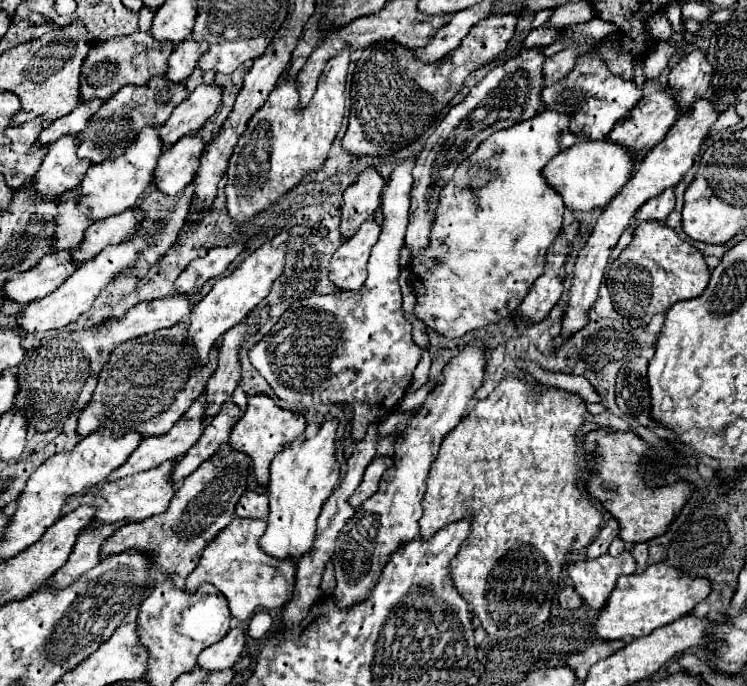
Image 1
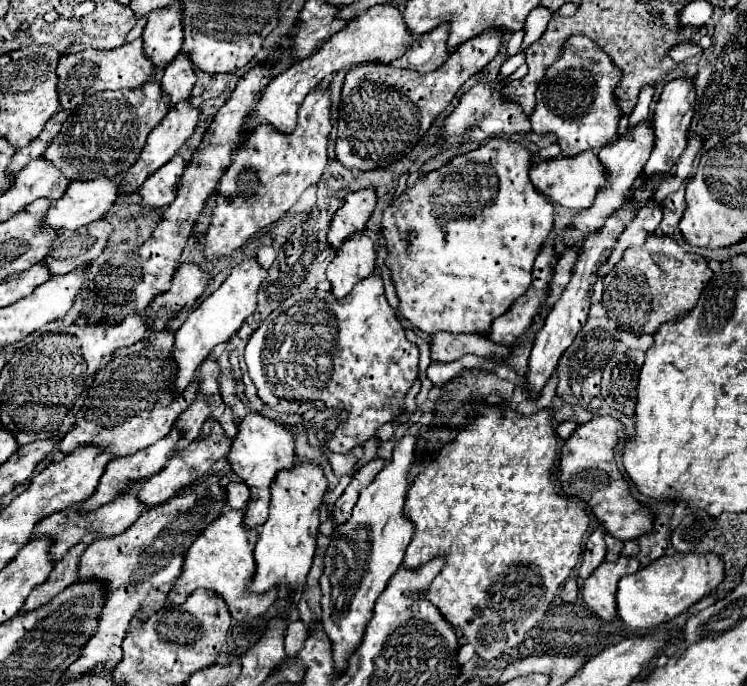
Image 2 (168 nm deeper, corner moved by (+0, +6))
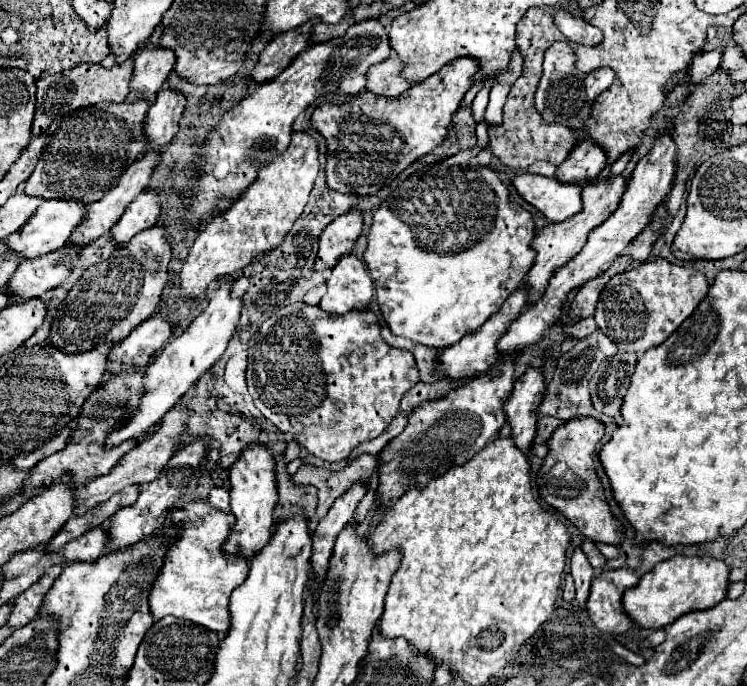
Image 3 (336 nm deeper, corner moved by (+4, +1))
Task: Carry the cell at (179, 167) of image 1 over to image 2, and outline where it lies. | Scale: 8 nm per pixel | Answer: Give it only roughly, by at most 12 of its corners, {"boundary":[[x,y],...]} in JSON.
{"boundary":[[175,155],[141,187],[141,211],[175,199],[185,163]]}

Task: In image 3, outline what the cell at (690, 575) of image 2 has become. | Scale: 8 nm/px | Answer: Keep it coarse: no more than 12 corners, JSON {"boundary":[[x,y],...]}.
{"boundary":[[673,556],[623,594],[639,628],[713,608],[729,566]]}

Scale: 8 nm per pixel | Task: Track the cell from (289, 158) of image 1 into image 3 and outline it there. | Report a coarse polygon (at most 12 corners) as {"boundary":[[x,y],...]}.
{"boundary":[[319,144],[289,148],[199,232],[181,294],[279,246],[319,172]]}

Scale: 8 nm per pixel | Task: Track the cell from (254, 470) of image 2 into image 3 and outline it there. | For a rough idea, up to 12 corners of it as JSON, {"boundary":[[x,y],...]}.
{"boundary":[[245,446],[229,468],[237,522],[225,554],[255,556],[279,500],[275,458]]}

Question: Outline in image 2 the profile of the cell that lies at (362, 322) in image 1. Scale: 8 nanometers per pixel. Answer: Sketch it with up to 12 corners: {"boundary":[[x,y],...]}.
{"boundary":[[383,281],[285,299],[245,349],[279,413],[347,411],[349,453],[417,379]]}

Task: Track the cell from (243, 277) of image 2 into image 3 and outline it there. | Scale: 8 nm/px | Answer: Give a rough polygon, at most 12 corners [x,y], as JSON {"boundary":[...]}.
{"boundary":[[225,282],[147,366],[139,412],[107,446],[139,438],[225,352],[243,298]]}

